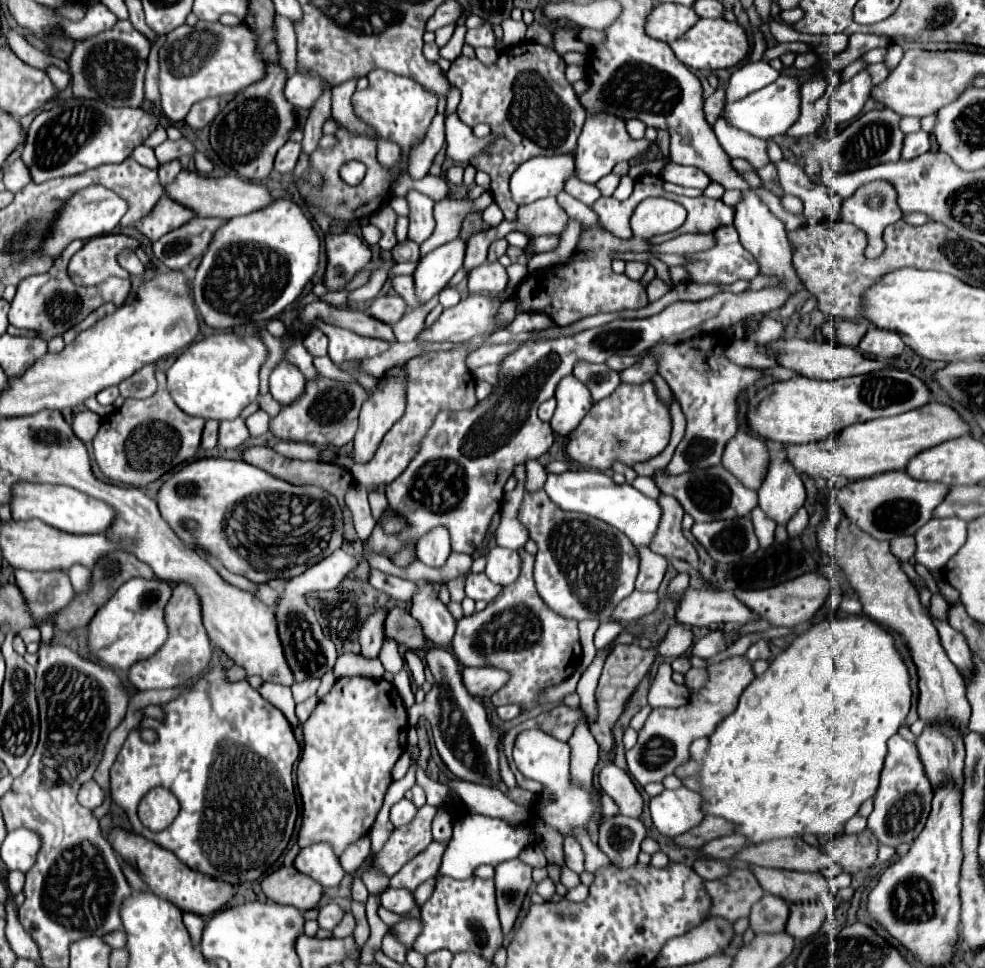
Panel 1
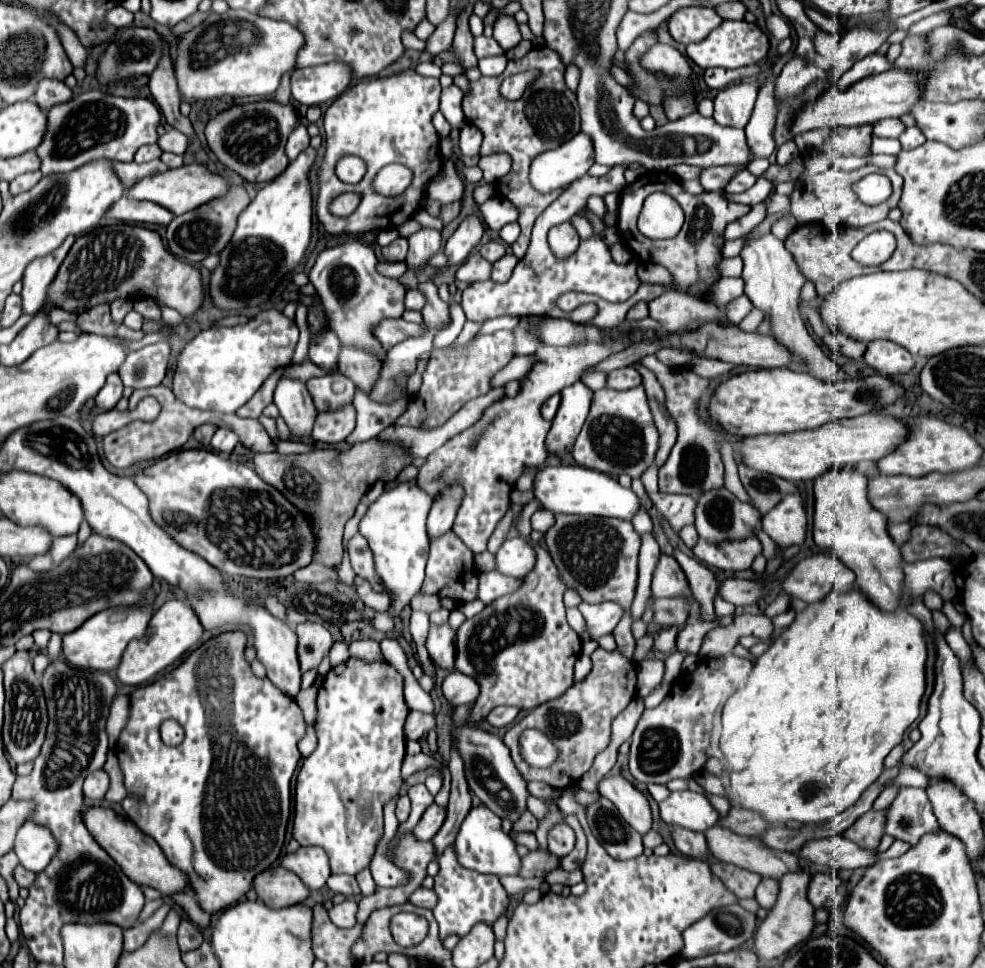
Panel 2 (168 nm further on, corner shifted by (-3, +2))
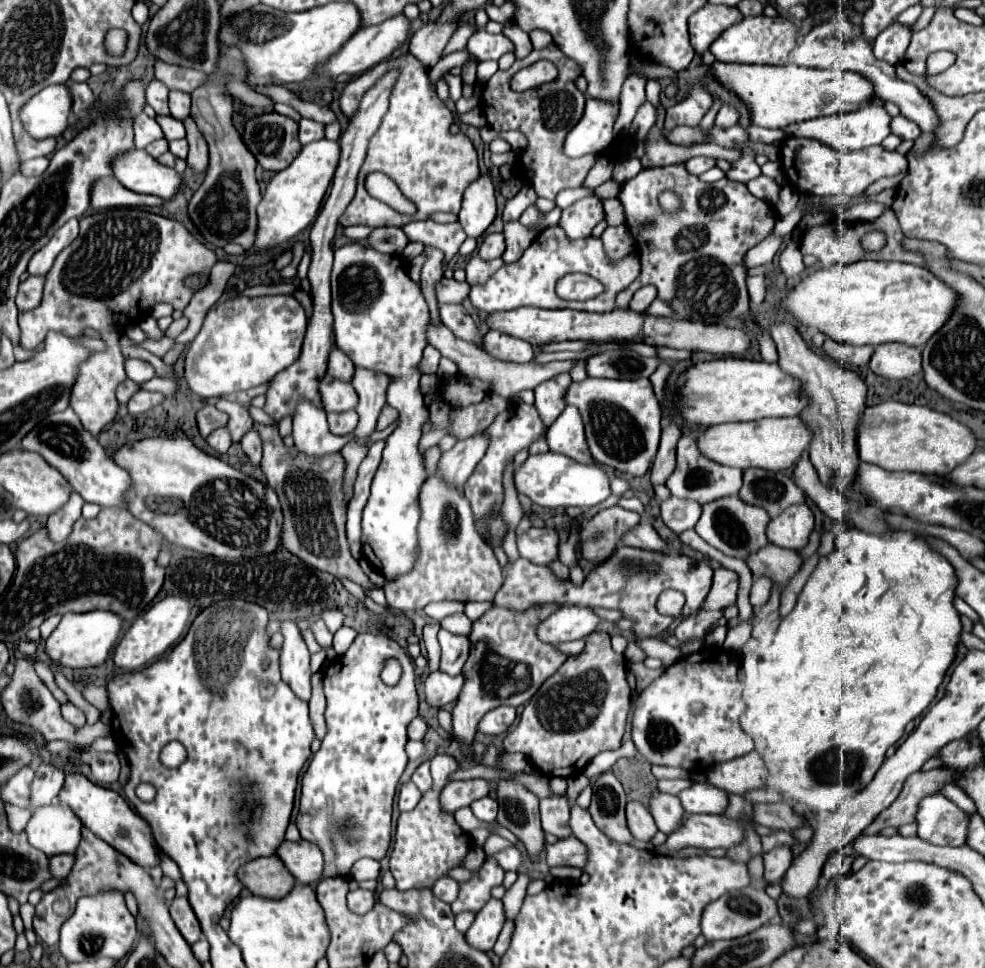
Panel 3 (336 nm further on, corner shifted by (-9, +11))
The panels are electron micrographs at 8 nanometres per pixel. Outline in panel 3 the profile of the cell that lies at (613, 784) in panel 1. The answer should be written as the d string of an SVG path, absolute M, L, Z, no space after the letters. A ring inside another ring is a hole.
M639 802L627 804L627 824L629 824L629 832L633 832L635 840L649 842L657 834L655 820L645 804L639 804Z

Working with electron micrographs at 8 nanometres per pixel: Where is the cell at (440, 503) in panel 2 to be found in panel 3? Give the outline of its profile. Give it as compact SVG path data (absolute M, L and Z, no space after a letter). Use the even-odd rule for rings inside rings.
M487 430L459 440L451 450L447 450L441 460L439 460L439 472L441 476L449 482L455 484L457 488L463 488L471 472L475 470L477 462L485 456L485 450L489 446L489 436Z

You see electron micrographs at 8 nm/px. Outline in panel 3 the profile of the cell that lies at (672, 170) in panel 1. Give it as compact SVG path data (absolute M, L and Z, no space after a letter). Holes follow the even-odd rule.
M743 150L743 158L733 162L733 168L727 172L729 180L743 182L743 184L747 184L749 180L753 180L757 176L761 176L761 168L755 162L755 152L753 150Z

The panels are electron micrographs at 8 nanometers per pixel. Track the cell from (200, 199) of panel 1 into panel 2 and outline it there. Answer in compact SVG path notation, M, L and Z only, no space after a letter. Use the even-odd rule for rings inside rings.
M193 163L193 165L183 165L179 169L169 169L165 173L159 173L155 177L145 177L141 181L137 181L131 189L125 191L127 197L135 197L139 201L153 201L153 203L159 203L163 207L167 207L171 213L175 215L183 215L187 211L193 211L213 199L219 199L223 195L227 195L227 189L231 187L231 181L217 175L217 173L211 173L207 167L199 165L199 163Z

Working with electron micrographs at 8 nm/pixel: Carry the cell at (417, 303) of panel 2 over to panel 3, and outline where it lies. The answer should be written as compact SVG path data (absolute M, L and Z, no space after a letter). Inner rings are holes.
M441 278L441 282L437 284L437 300L439 304L463 304L463 300L467 300L469 296L469 288L471 286L467 282Z

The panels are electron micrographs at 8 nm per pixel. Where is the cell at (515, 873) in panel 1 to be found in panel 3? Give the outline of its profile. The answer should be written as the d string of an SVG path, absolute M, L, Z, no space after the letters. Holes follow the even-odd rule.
M575 836L557 840L555 844L545 848L545 860L549 866L575 866L575 868L585 868L587 860L589 860L589 852L587 846L577 840Z

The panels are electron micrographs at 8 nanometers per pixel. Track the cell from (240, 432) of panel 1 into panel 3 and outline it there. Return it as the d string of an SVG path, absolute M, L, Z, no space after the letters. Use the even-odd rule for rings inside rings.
M219 428L219 430L211 432L211 434L207 436L207 444L209 444L217 454L225 454L225 452L229 450L229 446L231 446L231 436L229 436L227 428Z

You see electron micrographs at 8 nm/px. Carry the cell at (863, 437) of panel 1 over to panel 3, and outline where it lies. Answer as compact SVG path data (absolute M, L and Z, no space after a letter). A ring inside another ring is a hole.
M769 418L769 420L753 420L753 422L737 422L737 424L719 424L709 426L699 432L697 448L705 452L717 464L733 466L733 468L763 468L763 470L787 470L797 464L803 450L809 450L811 430L803 424L801 418Z

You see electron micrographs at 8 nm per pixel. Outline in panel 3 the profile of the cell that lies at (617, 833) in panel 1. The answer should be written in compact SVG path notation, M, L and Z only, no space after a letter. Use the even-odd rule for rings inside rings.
M603 772L593 782L593 798L589 812L599 830L611 840L627 844L633 840L625 824L625 790L613 772Z

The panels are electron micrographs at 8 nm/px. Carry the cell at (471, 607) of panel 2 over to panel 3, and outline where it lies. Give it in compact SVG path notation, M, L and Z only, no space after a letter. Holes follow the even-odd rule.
M469 602L469 604L465 604L465 614L467 614L467 618L469 618L471 622L475 622L475 620L479 620L491 606L493 606L493 604L489 604L489 602Z

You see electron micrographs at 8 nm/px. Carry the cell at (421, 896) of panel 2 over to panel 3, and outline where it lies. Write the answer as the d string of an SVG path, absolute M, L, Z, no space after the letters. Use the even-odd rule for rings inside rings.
M445 876L445 878L441 878L441 880L437 880L435 884L433 884L433 892L435 892L435 896L439 896L443 902L453 902L457 896L459 896L459 882L457 880L453 880L453 878L449 878L449 876Z

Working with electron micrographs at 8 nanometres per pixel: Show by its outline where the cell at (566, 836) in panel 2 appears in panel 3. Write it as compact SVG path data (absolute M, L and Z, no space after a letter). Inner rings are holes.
M547 796L541 798L539 802L541 810L541 824L543 830L549 834L555 834L557 838L569 838L571 828L569 828L569 800L567 796Z

